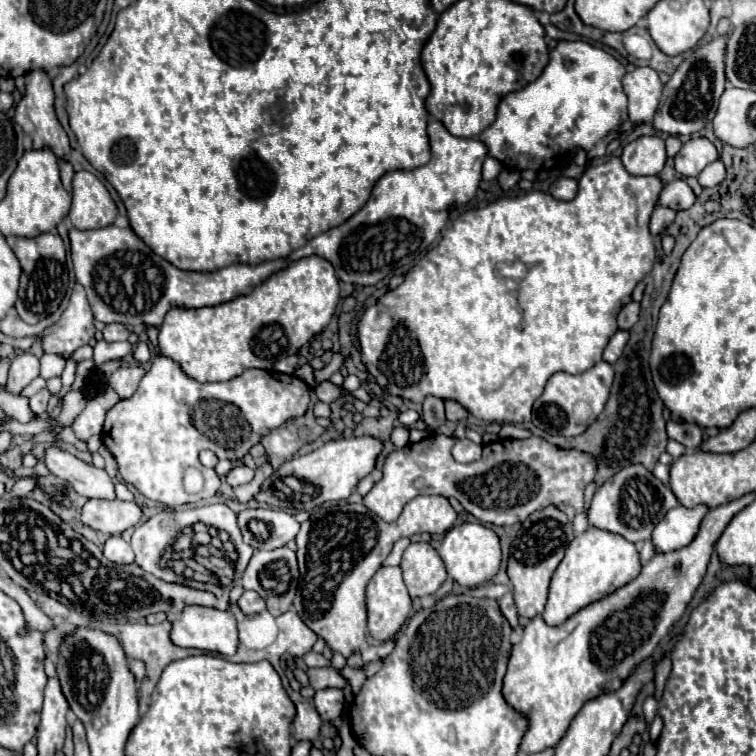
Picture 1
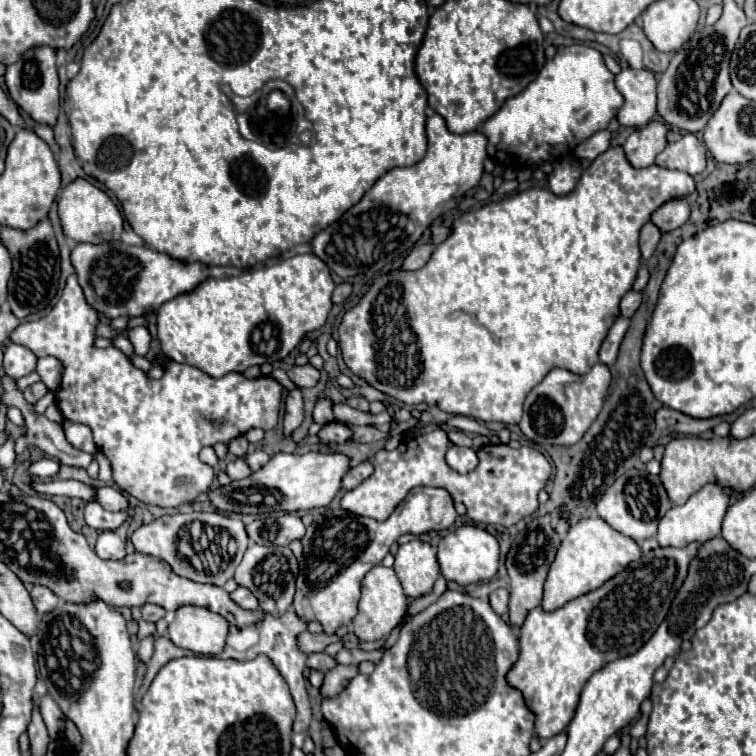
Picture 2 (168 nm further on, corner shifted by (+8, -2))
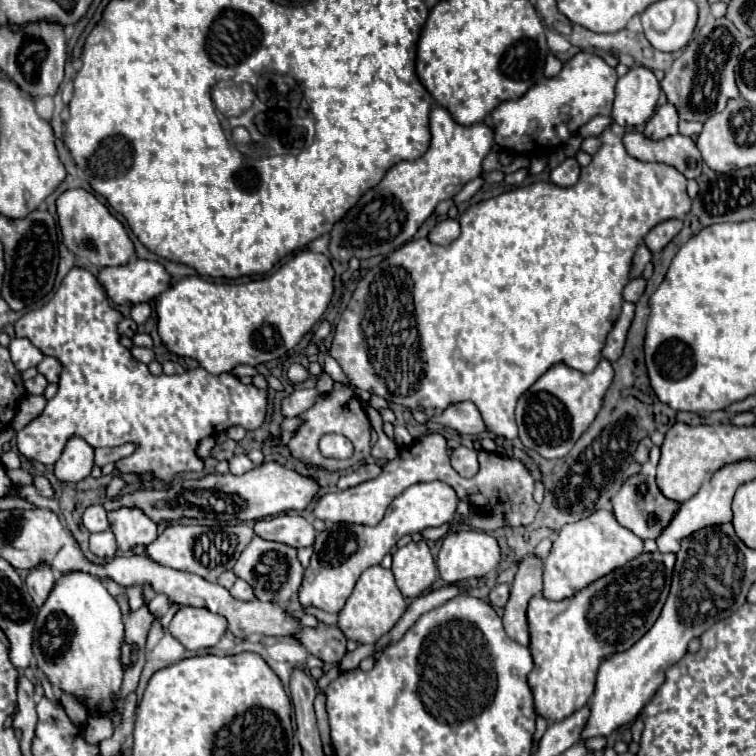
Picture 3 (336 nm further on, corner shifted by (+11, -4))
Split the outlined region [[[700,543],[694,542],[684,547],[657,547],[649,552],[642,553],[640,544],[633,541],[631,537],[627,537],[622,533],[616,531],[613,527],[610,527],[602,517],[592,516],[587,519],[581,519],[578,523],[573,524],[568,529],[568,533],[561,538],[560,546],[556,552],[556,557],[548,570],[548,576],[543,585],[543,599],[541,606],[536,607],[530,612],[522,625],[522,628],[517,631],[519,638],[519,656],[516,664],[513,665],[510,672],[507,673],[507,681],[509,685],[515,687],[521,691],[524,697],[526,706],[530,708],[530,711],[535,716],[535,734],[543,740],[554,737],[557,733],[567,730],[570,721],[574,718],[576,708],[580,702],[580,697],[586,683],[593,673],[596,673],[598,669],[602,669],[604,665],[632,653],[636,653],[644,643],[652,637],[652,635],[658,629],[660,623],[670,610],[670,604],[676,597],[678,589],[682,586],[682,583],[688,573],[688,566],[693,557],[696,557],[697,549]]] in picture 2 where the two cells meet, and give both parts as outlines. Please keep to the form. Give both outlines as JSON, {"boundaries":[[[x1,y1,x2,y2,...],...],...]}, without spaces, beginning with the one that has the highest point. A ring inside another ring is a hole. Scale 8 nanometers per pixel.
{"boundaries":[[[602,517,581,519,571,525,568,533,561,538,556,557,543,585,542,609,554,611,568,601,602,587,608,579,628,567,629,563,640,559,642,554,640,544,610,527]],[[694,542,686,545,684,547,657,547,654,550,649,550,649,552,645,552,641,555,640,559,637,561,632,561,632,563,628,564,628,567,625,567,623,571,620,571,617,575,614,575,612,579,608,579,602,587,598,587,598,589,594,589,594,591,590,591,590,593,586,593,585,595,580,595,580,597,576,597,576,599,572,599,572,601,568,601,565,605,558,609,554,609,554,611,544,611,541,606,536,607,530,612,522,625,522,628,517,631,519,638,519,656,516,664,513,665,510,672,507,673,507,681,509,685,515,687,519,691,521,691,522,696,524,697,526,706,530,708,530,711,534,713,535,716,535,734,542,738,543,740,550,739,550,737,554,737,557,733,561,733,561,731,567,730,570,721,574,718,576,708,578,703,580,702,580,697,586,683,590,677,592,677,593,673,596,673,598,669,602,669,604,665,608,663,628,655,632,655,632,653,636,653,644,643,652,637,652,635,658,629,660,623,666,615,668,614,668,610,670,610,670,604,676,597,676,593,678,593,678,589,682,586,682,583,688,573,688,566,690,561,692,561,693,557,696,557,697,549,700,546,700,543]]]}

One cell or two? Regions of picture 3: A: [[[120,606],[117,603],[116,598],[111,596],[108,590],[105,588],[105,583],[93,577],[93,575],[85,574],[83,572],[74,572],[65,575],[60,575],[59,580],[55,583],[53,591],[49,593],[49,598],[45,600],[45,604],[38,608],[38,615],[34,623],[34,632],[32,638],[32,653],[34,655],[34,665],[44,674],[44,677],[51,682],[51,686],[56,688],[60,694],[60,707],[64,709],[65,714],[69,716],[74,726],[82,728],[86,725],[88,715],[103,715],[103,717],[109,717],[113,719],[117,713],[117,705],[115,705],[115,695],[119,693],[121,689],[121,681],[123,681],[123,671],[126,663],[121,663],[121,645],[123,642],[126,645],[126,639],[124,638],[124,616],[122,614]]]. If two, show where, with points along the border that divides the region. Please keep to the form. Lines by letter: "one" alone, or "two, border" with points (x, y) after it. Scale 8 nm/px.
A: two, border (59, 692), (71, 694), (88, 714)

